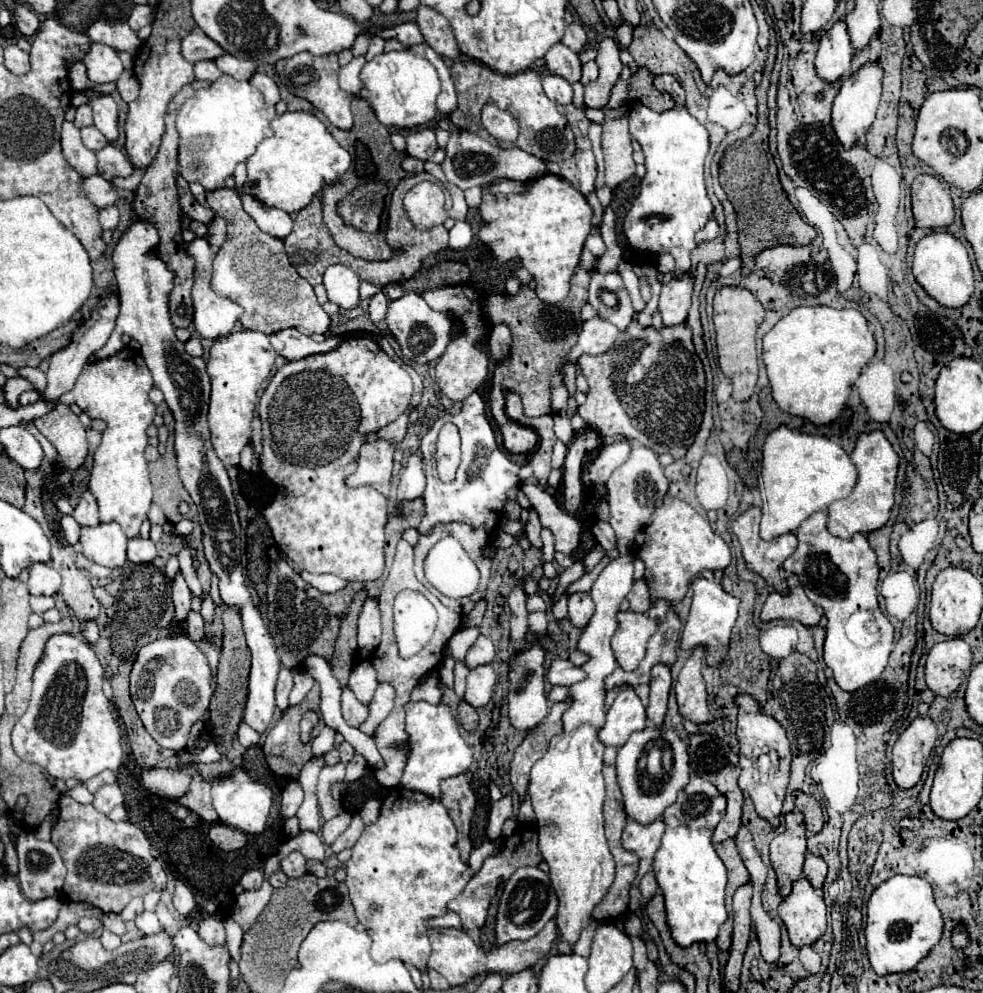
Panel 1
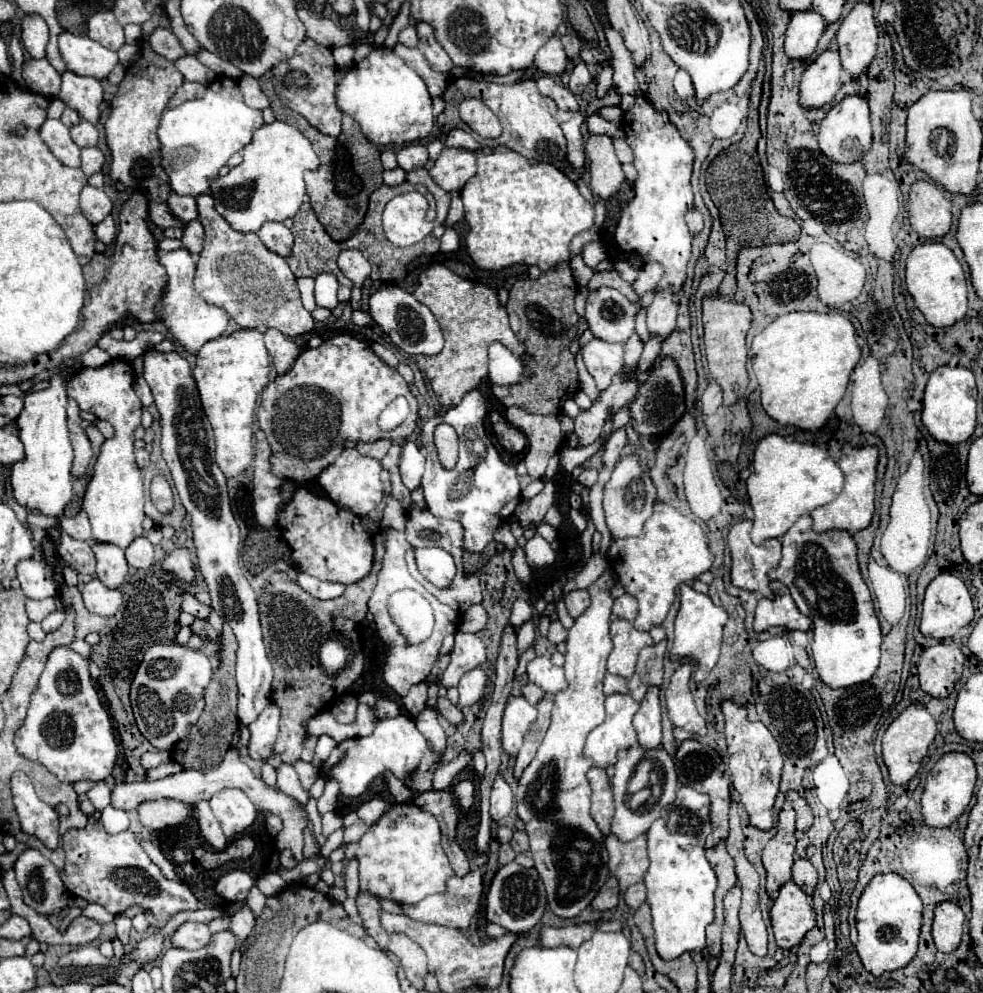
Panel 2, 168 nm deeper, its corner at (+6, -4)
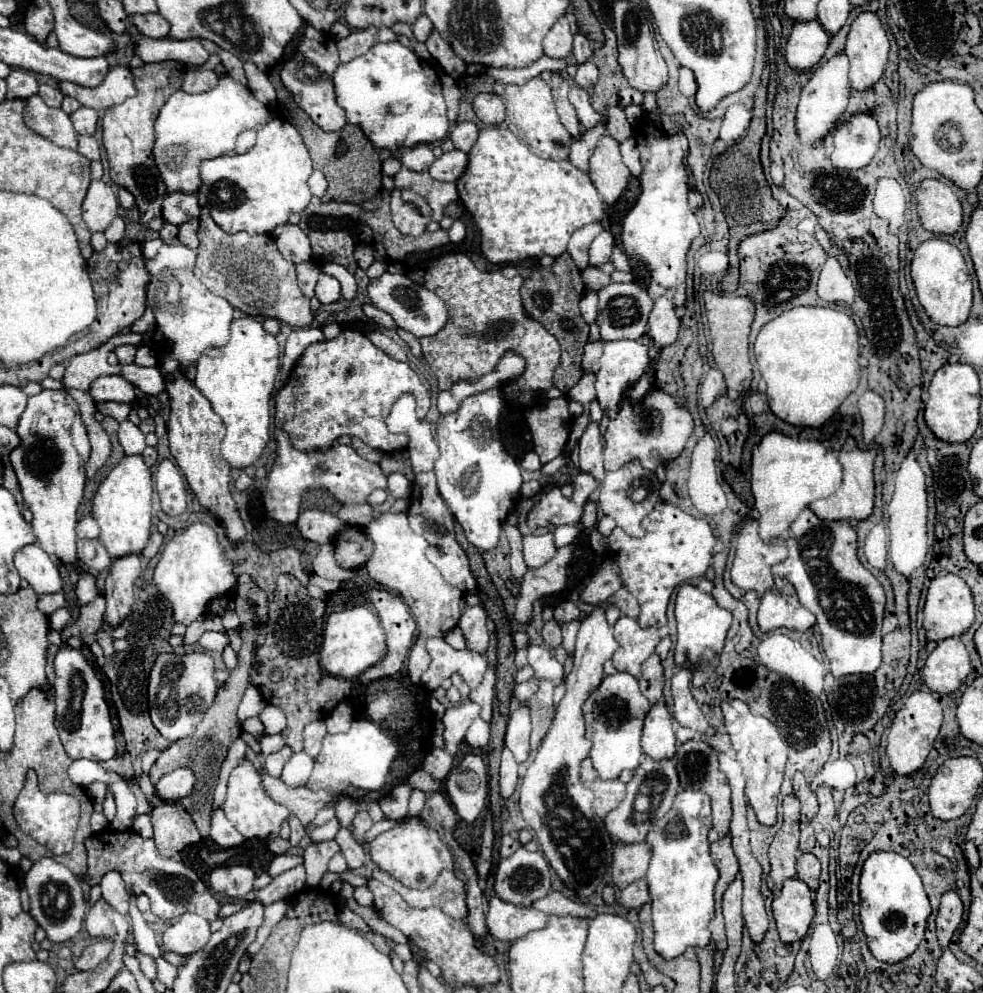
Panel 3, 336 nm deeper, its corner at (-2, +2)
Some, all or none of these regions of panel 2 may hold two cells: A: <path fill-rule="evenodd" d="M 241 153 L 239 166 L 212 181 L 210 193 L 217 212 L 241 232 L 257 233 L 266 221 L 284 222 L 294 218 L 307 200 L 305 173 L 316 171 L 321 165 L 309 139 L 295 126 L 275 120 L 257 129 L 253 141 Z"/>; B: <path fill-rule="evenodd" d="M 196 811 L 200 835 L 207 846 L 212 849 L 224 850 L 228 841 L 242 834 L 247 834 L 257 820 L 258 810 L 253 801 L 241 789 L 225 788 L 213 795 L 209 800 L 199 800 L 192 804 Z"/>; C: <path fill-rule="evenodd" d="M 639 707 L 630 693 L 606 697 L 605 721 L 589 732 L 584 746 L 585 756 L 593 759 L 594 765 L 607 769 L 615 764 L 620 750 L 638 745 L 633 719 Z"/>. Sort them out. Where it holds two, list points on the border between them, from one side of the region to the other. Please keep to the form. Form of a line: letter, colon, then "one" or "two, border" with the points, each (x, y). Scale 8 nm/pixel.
A: one
B: two, border (208, 800), (210, 810), (217, 820), (220, 830), (228, 840)
C: one

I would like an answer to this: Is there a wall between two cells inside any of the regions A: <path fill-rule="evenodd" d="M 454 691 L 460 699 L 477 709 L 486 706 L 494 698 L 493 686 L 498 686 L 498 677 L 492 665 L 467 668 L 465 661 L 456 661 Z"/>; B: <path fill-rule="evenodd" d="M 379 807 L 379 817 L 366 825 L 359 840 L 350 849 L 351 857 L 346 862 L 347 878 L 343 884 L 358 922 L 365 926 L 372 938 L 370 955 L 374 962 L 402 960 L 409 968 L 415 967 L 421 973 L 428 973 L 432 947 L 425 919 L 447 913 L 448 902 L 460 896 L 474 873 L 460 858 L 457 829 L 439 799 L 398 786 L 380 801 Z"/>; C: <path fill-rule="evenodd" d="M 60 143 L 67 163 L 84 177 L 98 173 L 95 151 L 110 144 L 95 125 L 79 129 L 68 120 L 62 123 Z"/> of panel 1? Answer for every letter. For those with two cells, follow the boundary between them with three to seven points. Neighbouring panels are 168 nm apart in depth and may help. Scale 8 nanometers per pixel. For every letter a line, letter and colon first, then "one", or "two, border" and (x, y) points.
A: two, border (470, 669), (465, 678), (464, 698)
B: one
C: two, border (80, 129), (79, 134), (82, 142), (94, 153)

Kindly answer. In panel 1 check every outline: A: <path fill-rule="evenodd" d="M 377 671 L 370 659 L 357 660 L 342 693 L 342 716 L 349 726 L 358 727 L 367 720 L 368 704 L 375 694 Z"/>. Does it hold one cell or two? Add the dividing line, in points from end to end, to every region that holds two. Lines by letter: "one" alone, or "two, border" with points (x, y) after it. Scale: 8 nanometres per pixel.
A: two, border (346, 687), (356, 697), (367, 704)

